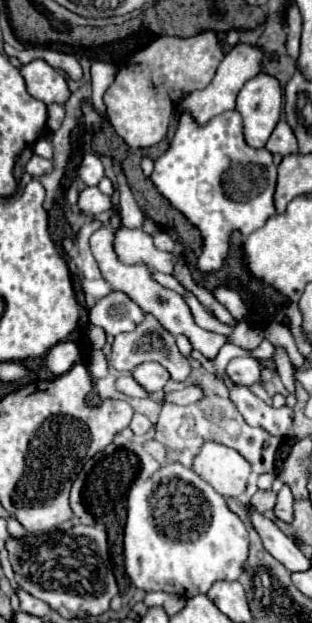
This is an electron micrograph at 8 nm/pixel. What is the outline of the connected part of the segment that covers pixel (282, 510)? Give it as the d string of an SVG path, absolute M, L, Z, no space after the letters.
M286 484L279 491L279 497L275 503L275 515L277 515L277 519L281 519L285 523L293 523L293 495Z

